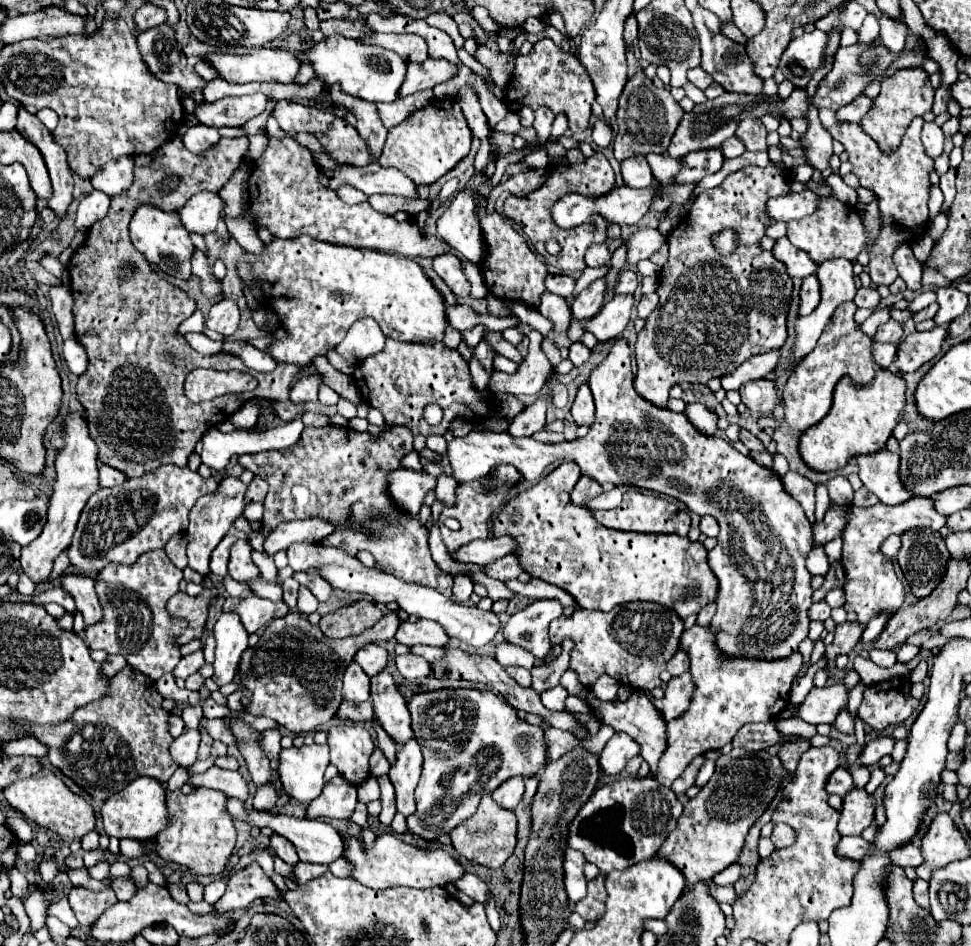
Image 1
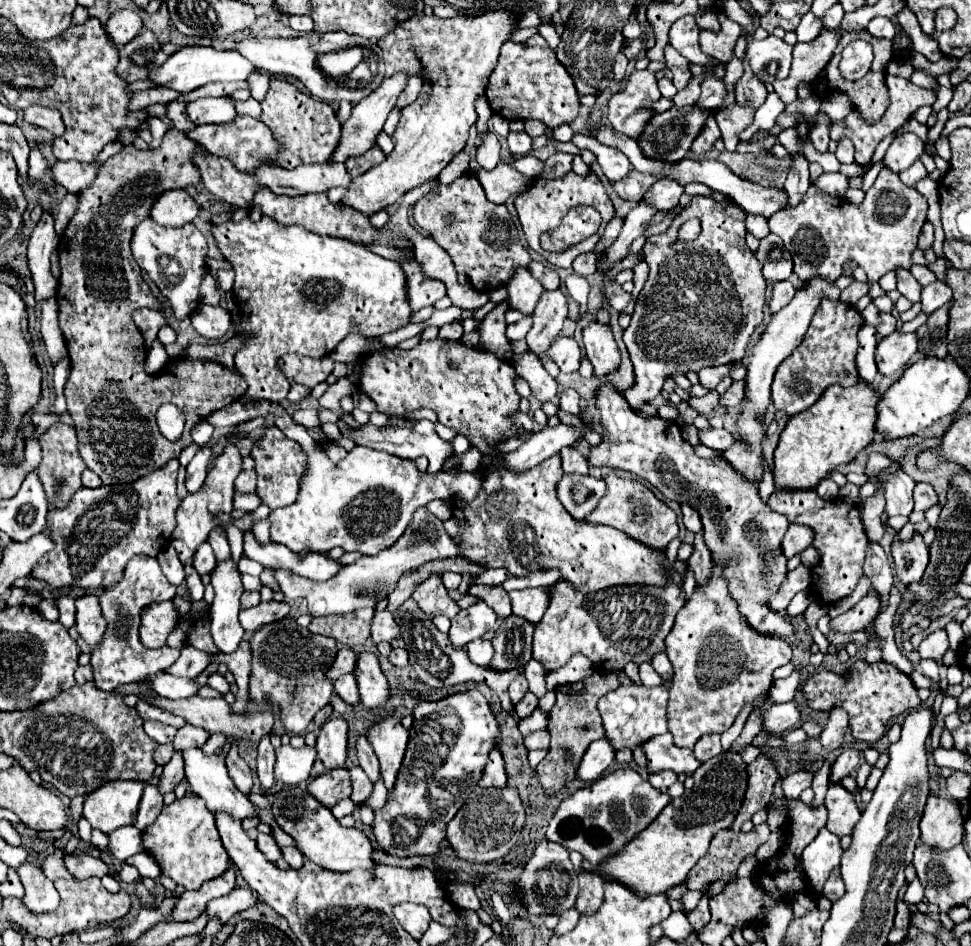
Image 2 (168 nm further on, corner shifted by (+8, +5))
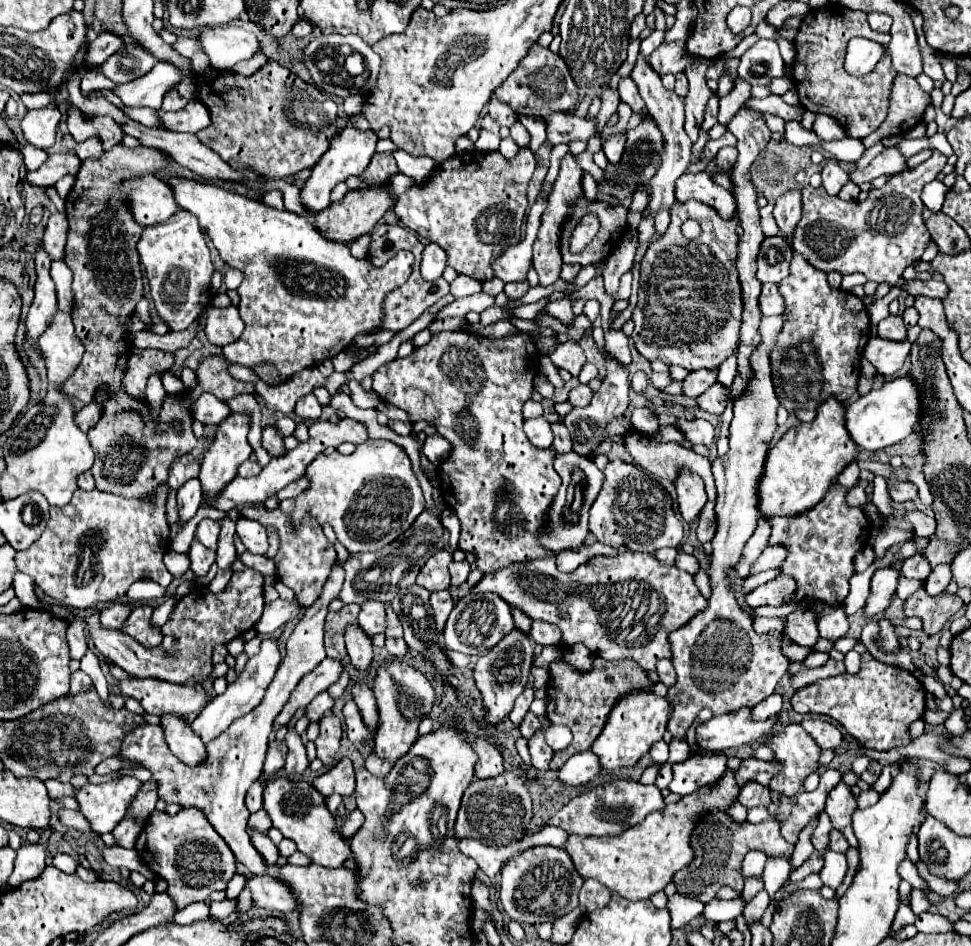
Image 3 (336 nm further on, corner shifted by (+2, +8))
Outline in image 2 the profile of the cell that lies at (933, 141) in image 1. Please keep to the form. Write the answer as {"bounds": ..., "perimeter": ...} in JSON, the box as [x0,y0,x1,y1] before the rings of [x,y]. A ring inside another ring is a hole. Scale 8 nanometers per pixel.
{"bounds":[884,132,924,172],"perimeter":[[[906,132],[900,134],[888,148],[884,162],[890,170],[894,172],[902,172],[906,168],[910,168],[920,156],[924,154],[924,142],[918,134],[914,132]]]}

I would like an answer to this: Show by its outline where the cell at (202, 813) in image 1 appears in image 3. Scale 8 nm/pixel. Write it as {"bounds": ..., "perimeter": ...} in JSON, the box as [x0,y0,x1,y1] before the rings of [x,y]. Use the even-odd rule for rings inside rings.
{"bounds":[136,809,236,909],"perimeter":[[[180,809],[174,817],[164,811],[154,811],[136,841],[140,859],[168,883],[166,893],[178,909],[194,901],[206,901],[212,891],[226,889],[236,873],[236,859],[226,841],[214,831],[200,809]]]}

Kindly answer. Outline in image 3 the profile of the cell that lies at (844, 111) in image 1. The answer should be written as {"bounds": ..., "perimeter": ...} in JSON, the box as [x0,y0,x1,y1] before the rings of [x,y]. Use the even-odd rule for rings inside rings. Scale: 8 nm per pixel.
{"bounds":[822,161,848,195],"perimeter":[[[826,161],[822,167],[822,187],[826,189],[828,195],[838,195],[838,191],[848,183],[848,173],[836,163],[836,161]]]}

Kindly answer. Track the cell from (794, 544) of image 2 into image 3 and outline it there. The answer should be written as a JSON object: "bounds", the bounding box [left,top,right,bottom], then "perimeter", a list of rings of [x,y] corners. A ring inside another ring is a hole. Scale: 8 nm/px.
{"bounds":[750,545,786,575],"perimeter":[[[782,545],[766,547],[766,549],[760,553],[760,557],[756,559],[756,563],[752,565],[750,575],[756,575],[756,573],[762,573],[762,571],[768,571],[768,569],[776,569],[776,567],[780,567],[784,557],[786,557],[786,549],[782,549]]]}

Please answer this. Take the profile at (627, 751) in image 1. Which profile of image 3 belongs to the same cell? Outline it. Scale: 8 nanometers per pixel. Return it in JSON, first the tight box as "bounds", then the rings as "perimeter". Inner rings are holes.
{"bounds":[558,751,600,787],"perimeter":[[[584,751],[570,757],[562,765],[562,769],[558,769],[558,781],[562,787],[578,787],[594,779],[598,773],[600,773],[598,757],[594,757],[592,751]]]}

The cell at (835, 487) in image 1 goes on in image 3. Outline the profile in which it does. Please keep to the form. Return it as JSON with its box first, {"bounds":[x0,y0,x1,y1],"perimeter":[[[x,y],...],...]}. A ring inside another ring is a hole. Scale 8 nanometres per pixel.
{"bounds":[838,461,860,487],"perimeter":[[[852,461],[840,475],[838,475],[838,483],[844,485],[844,487],[850,487],[856,483],[856,479],[860,477],[860,469],[858,469],[858,463]]]}

